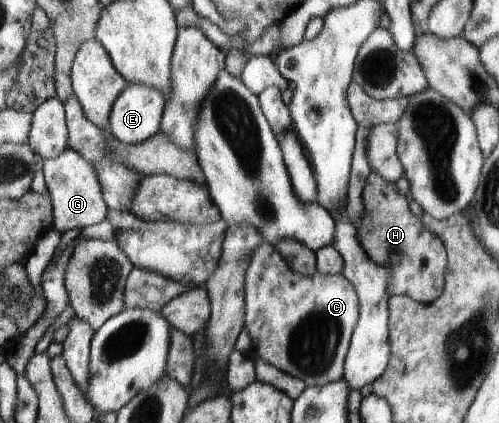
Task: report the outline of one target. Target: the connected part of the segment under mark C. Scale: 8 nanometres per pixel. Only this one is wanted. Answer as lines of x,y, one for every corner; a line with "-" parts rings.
268,242
261,243
251,255
249,266
244,274
244,303
245,314
243,320
245,321
245,328
248,330
250,341
252,342
251,350
246,354
252,361
261,361
275,367
282,373
302,380
306,387
316,387
338,381
342,378
345,370
345,357
347,356
349,345
355,330
356,324
359,320
359,303
354,288
350,282
346,281
343,275
324,275
316,272
313,276
304,277
296,274
290,269
290,266
285,262
285,259
278,253
274,245

